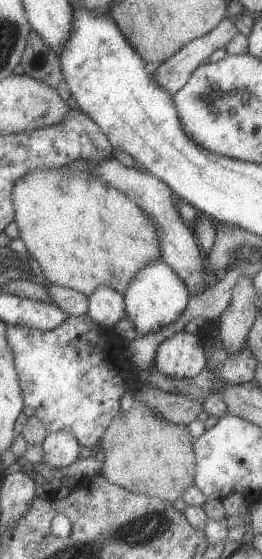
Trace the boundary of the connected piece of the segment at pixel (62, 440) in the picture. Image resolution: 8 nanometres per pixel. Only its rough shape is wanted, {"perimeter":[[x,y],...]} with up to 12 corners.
{"perimeter":[[65,431],[48,433],[41,444],[43,463],[71,465],[81,451]]}

